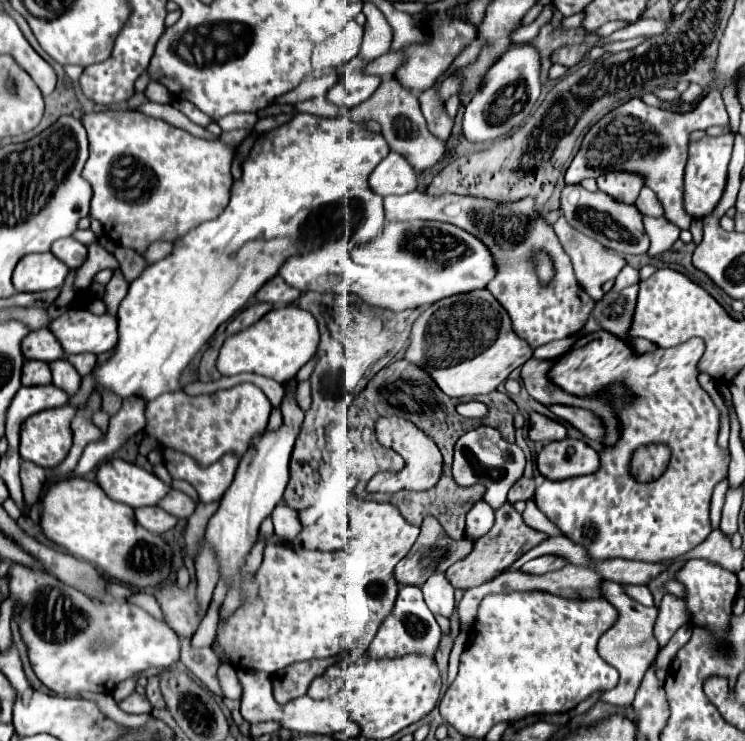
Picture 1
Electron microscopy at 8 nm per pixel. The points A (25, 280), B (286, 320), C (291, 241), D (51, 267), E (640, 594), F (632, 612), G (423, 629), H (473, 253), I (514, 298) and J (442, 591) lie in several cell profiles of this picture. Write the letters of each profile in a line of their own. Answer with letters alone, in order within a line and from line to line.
A D
B
C
E
F
G
H
I
J

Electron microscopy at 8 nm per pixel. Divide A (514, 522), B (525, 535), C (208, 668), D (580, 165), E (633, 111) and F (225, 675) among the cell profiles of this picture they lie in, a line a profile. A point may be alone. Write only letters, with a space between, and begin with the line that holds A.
A B
C
D E
F

